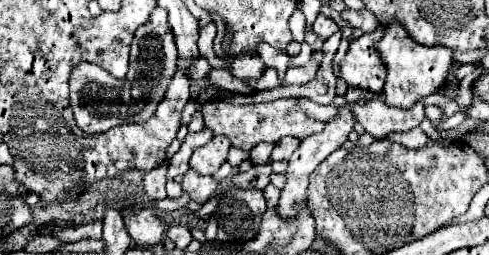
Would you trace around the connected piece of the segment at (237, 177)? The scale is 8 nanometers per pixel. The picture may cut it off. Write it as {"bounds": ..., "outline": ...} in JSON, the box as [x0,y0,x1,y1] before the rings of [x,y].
{"bounds":[231,164,271,190],"outline":[[[263,164],[263,166],[253,166],[247,172],[235,172],[231,176],[231,184],[239,186],[239,188],[253,188],[253,190],[263,190],[269,184],[269,174],[271,174],[271,166]]]}

